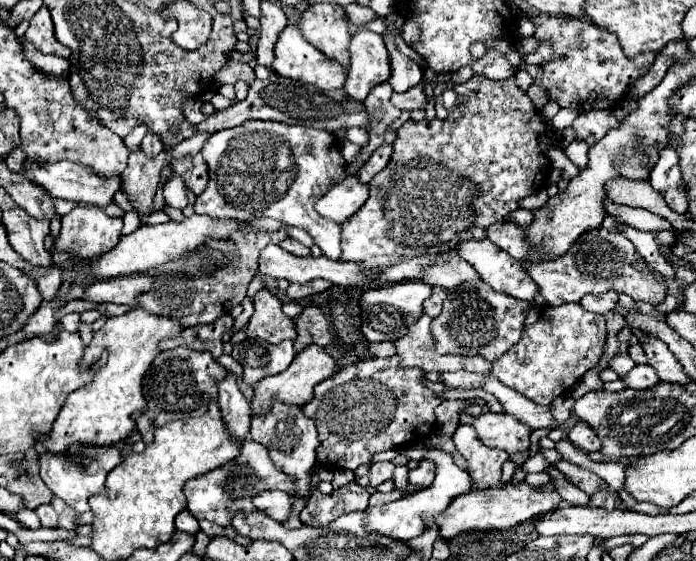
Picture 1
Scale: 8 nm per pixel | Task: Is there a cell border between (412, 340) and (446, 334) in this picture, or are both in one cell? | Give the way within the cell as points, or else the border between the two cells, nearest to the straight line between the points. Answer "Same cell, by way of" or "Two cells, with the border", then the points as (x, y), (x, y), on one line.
Two cells, with the border (432, 318), (431, 333), (432, 338), (434, 339), (435, 351), (439, 353), (439, 355), (480, 356), (480, 358), (485, 358), (487, 361), (492, 362)

